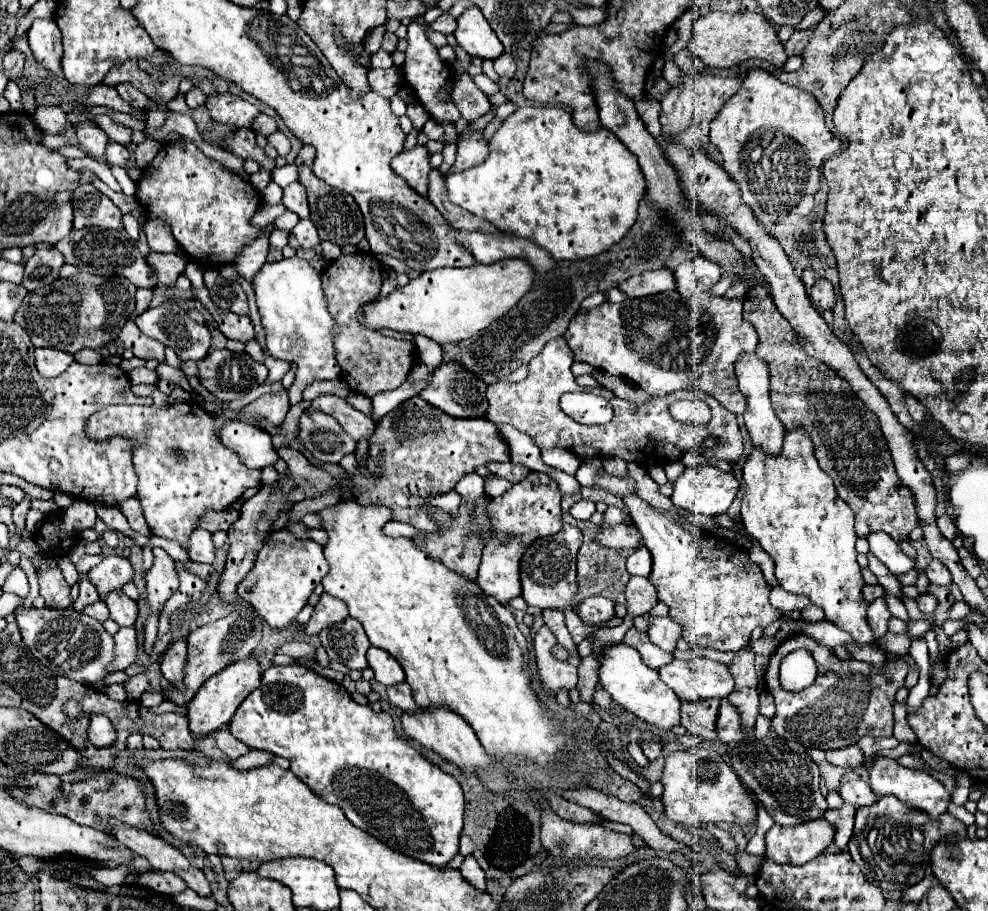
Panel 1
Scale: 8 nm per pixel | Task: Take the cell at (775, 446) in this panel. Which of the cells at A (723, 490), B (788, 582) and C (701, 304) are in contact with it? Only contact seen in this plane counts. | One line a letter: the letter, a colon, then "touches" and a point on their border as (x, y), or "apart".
A: apart
B: touches (772, 455)
C: touches (738, 379)

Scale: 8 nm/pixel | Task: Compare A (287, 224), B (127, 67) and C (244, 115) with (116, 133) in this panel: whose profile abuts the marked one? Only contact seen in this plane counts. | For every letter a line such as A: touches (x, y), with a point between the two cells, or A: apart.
A: apart
B: apart
C: apart

